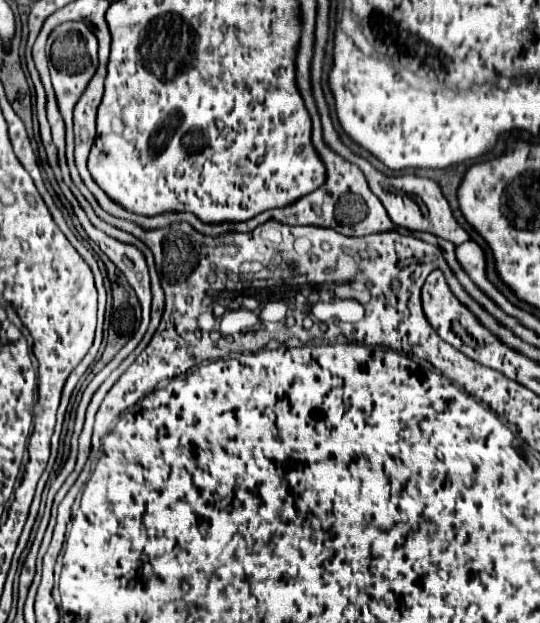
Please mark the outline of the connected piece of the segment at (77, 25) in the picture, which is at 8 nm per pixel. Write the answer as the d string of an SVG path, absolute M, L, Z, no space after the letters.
M69 21L59 25L47 41L47 53L49 53L49 71L51 71L51 81L57 93L57 103L61 109L61 115L65 119L67 125L67 149L69 149L69 141L73 139L73 109L77 105L77 101L81 99L81 93L85 91L85 85L89 85L89 81L93 79L93 73L97 71L97 37L91 33L91 29L81 23L81 21Z

